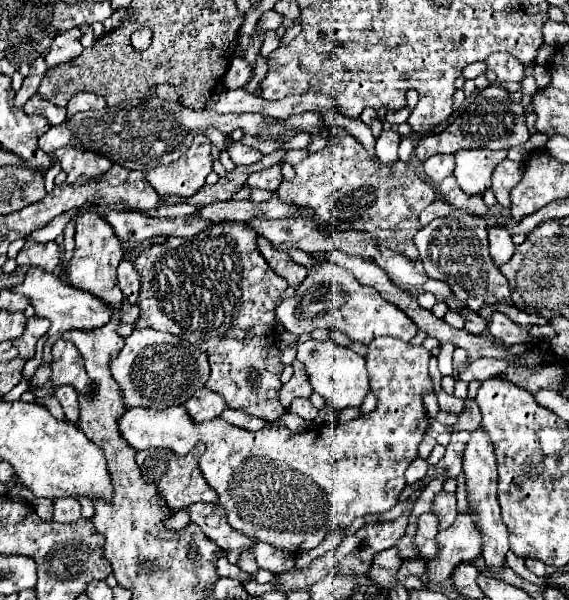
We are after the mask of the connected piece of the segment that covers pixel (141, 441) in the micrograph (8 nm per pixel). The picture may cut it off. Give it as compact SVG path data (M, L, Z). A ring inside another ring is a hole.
M390 336L374 338L368 344L366 364L370 388L378 398L378 406L366 418L356 418L348 424L318 426L300 434L292 434L284 426L264 426L258 432L248 432L228 426L220 418L194 424L182 406L174 406L166 410L128 408L118 418L118 430L134 450L168 448L184 456L196 442L206 444L206 452L200 458L200 470L210 488L220 496L218 504L222 504L230 526L254 540L268 542L278 550L298 556L316 548L332 530L344 528L356 518L366 518L368 514L388 512L398 504L400 492L406 484L404 472L412 458L418 456L418 446L428 428L424 396L434 392L428 374L428 358L430 352L424 346L412 346L410 342L394 340Z

